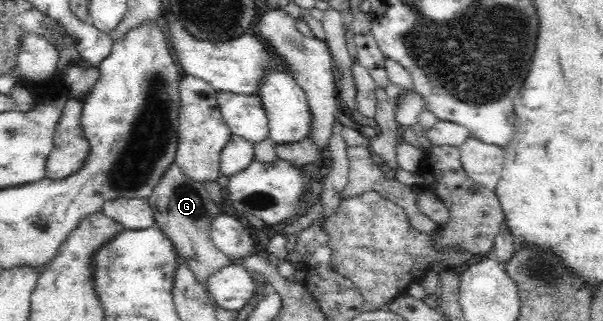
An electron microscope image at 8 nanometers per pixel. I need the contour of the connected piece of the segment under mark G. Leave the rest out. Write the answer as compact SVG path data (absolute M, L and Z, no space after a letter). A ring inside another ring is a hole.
M172 161L154 185L152 194L146 199L154 214L156 227L171 240L176 252L186 259L186 263L199 282L205 284L212 272L226 266L230 263L230 259L222 254L207 237L205 230L208 224L222 213L210 199L203 183L186 176L175 161Z

